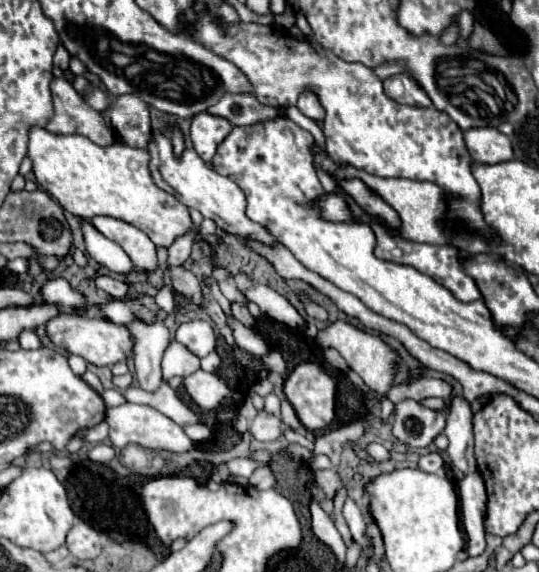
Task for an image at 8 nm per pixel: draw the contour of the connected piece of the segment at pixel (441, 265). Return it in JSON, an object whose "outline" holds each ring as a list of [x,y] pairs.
{"outline":[[[375,222],[373,226],[373,232],[377,236],[377,248],[375,248],[375,256],[377,258],[383,258],[383,260],[389,260],[389,262],[397,262],[397,264],[407,264],[407,266],[413,266],[415,270],[435,278],[435,282],[443,284],[447,290],[451,290],[451,294],[455,298],[459,298],[461,302],[473,302],[473,300],[481,300],[481,292],[477,288],[477,284],[461,270],[459,266],[459,260],[457,260],[457,250],[449,244],[443,244],[443,246],[433,246],[433,244],[419,244],[419,242],[411,242],[407,238],[401,238],[399,234],[391,232],[391,230],[385,230],[379,222]]]}

